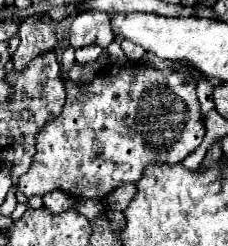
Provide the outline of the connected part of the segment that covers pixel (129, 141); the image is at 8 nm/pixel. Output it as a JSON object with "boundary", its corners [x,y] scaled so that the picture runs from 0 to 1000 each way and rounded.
{"boundary":[[[553,256],[535,272],[509,272],[509,264],[474,264],[456,272],[395,337],[325,337],[325,329],[289,329],[289,419],[281,419],[281,443],[254,476],[237,476],[228,492],[211,492],[158,549],[158,630],[140,638],[140,671],[123,687],[114,711],[96,711],[79,728],[79,776],[96,776],[123,809],[149,801],[149,793],[202,793],[237,768],[272,768],[289,785],[307,785],[316,801],[360,801],[360,809],[447,809],[465,801],[482,776],[500,776],[509,760],[526,760],[535,744],[570,744],[570,736],[605,736],[640,679],[649,671],[772,671],[789,663],[816,630],[833,630],[895,565],[904,549],[904,516],[895,516],[895,492],[886,492],[886,467],[877,467],[877,427],[868,427],[868,394],[860,394],[860,329],[851,313],[833,305],[807,305],[807,297],[781,297],[763,280],[649,280],[649,272],[596,272],[596,256]]]}

